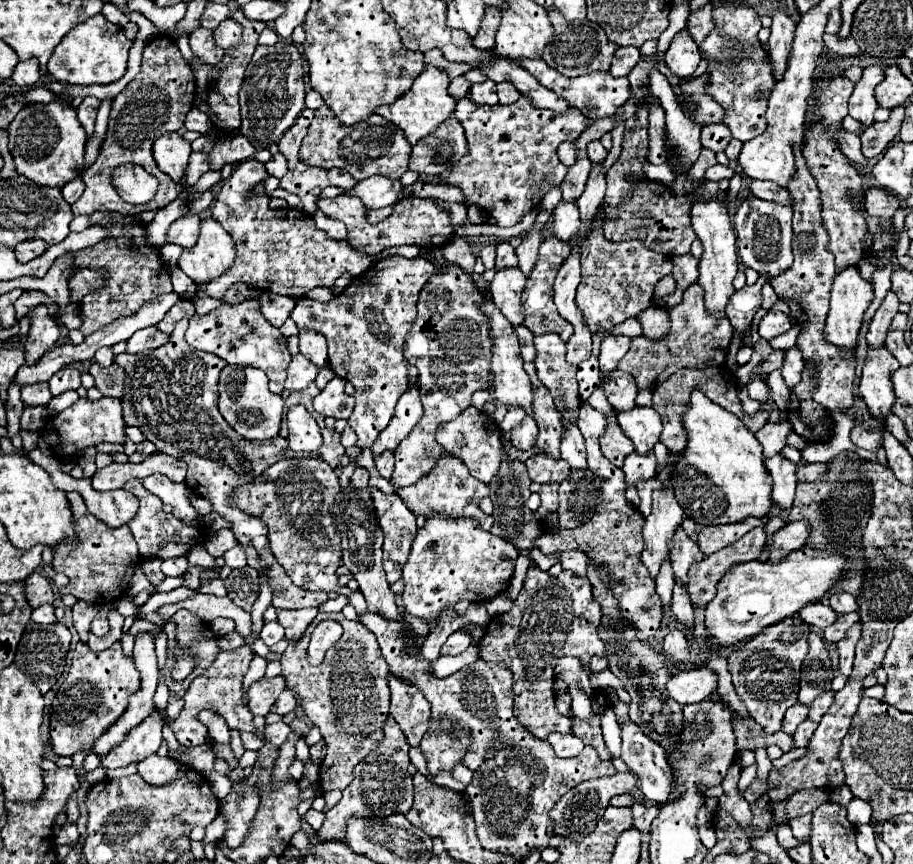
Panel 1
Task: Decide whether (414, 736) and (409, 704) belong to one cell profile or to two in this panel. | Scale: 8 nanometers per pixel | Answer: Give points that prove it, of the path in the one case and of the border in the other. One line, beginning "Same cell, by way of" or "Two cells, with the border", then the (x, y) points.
Same cell, by way of (406, 720)

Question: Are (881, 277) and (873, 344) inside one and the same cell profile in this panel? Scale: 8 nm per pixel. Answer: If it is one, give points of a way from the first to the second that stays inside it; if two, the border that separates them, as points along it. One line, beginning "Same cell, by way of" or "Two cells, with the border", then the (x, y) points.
Two cells, with the border (869, 324), (871, 322), (871, 319), (874, 317), (876, 310), (878, 310), (878, 308), (882, 305), (883, 299), (886, 297), (886, 294), (891, 289)

